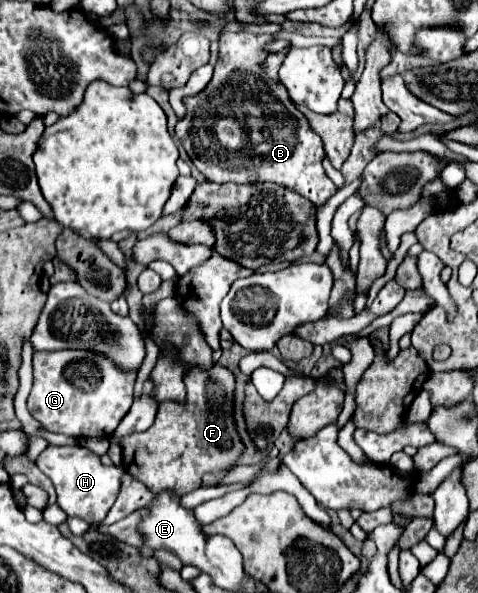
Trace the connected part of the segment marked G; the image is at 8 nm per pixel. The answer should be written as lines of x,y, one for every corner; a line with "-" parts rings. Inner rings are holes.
33,352
33,388
27,408
49,432
73,438
111,438
131,408
135,380
137,370
123,372
109,356
95,352

